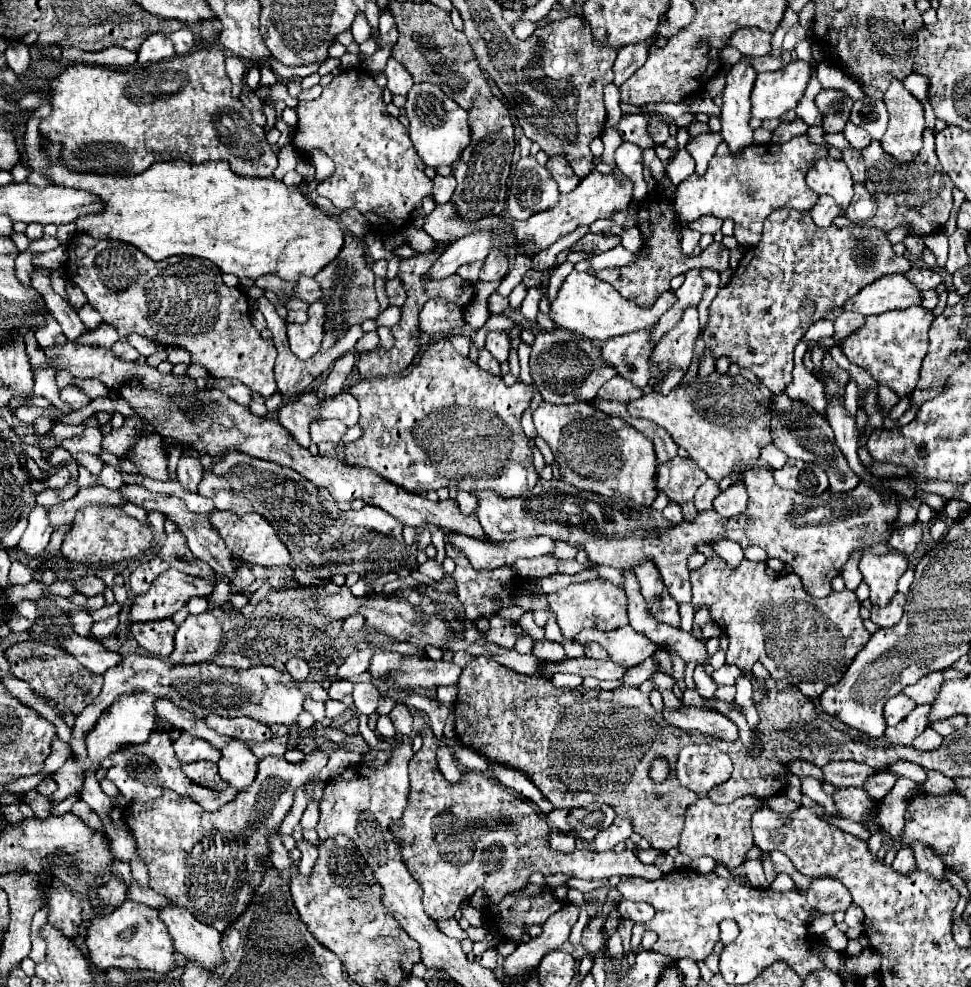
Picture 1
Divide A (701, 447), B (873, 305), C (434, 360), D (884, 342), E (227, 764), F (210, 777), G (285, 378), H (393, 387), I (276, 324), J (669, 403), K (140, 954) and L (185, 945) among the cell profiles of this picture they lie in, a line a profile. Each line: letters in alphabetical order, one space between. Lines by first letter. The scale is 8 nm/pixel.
A J
B
C H
D
E
F
G I
K
L

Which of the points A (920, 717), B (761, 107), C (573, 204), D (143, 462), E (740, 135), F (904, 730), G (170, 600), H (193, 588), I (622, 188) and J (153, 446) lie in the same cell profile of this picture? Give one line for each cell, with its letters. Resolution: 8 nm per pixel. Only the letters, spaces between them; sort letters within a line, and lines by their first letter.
A F
B
C I
D J
E
G H

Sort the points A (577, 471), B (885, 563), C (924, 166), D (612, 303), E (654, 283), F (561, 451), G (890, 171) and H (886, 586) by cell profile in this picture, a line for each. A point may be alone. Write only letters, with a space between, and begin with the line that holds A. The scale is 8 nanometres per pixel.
A F
B H
C G
D
E

